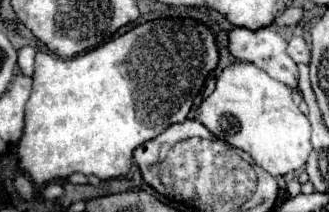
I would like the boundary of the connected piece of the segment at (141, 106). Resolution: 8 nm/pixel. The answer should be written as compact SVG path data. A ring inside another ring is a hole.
M158 19L136 25L114 41L72 59L56 59L52 53L38 53L32 95L24 113L24 135L16 147L18 171L26 173L36 187L68 179L74 171L100 179L126 175L132 165L132 151L138 145L154 139L170 125L186 121L198 89L204 87L216 63L218 49L212 31L190 19ZM170 21L184 21L184 27L174 29Z

